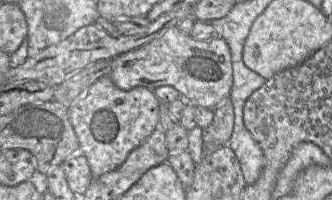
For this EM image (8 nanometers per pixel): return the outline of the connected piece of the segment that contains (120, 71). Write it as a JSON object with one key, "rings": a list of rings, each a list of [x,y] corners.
{"rings":[[[177,26],[169,28],[161,37],[112,59],[109,76],[118,88],[125,91],[140,86],[151,90],[172,86],[193,106],[212,109],[230,97],[233,85],[233,67],[227,42],[223,38],[198,41]]]}

